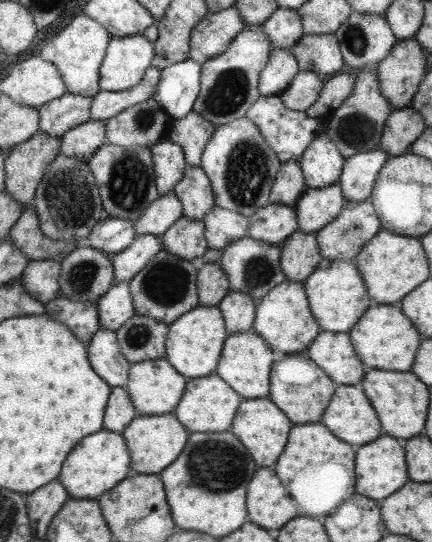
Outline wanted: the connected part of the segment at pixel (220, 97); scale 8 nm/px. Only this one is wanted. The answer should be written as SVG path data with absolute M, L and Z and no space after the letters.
M261 24L245 25L234 37L226 51L201 64L199 89L191 112L200 115L214 126L226 125L244 118L245 113L259 99L257 81L271 52L270 41L262 32Z

